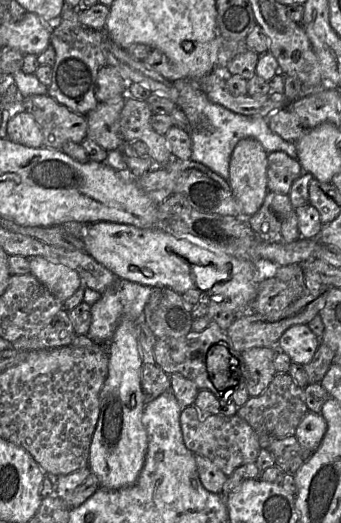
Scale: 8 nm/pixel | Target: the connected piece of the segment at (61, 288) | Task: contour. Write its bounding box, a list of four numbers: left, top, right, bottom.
[29,256,85,303]

